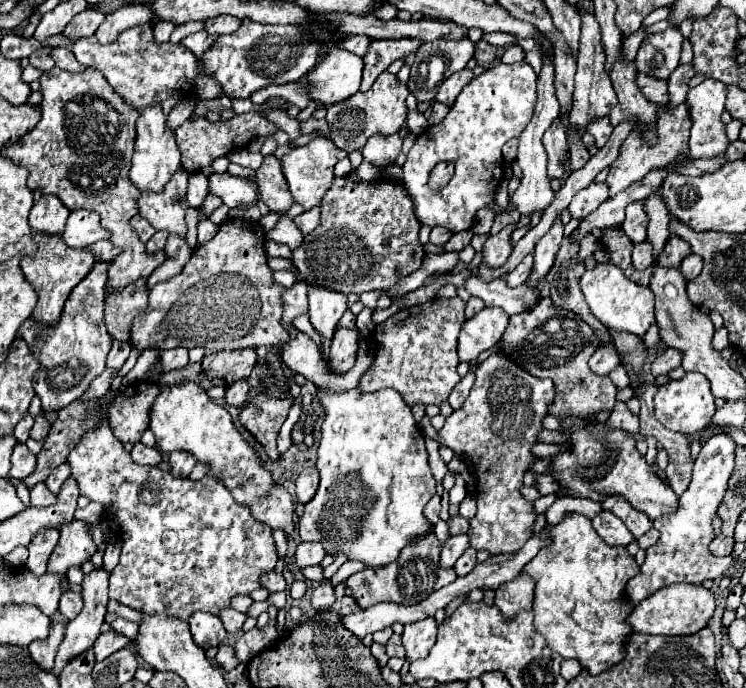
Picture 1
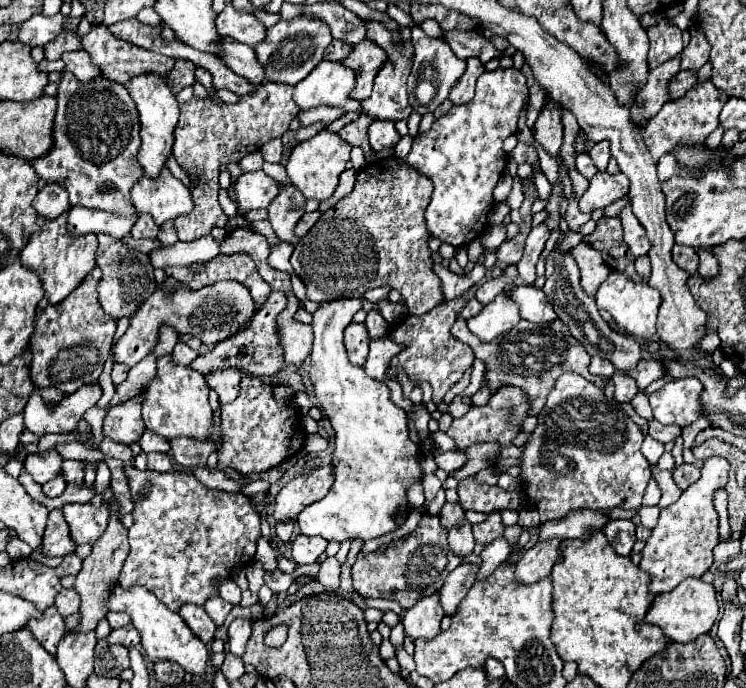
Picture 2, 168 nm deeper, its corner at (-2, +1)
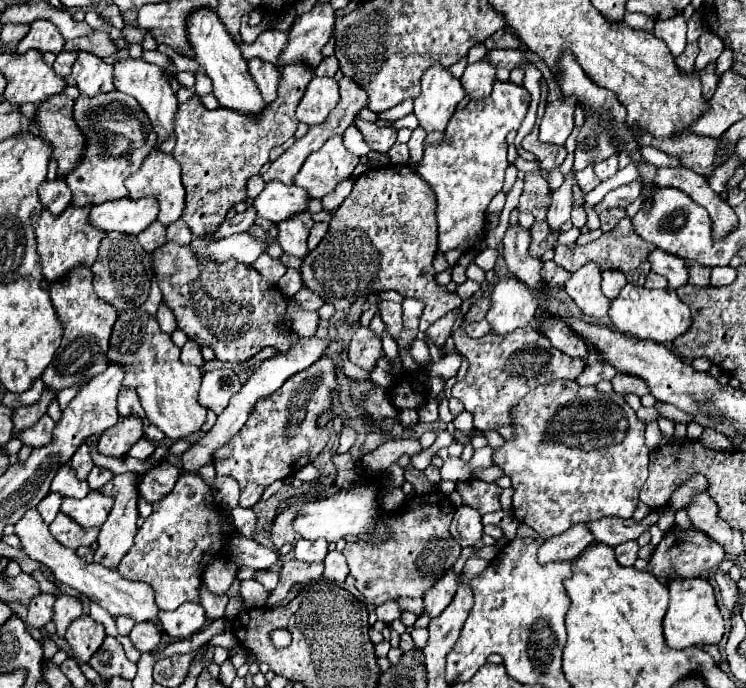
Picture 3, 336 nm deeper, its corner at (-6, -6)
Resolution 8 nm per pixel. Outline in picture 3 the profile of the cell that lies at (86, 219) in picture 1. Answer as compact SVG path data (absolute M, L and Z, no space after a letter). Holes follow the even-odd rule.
M154 198L140 200L112 200L90 208L90 224L104 232L128 232L140 234L158 216L158 204Z

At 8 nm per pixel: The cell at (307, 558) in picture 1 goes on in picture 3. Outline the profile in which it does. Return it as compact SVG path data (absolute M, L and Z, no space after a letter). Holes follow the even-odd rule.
M300 538L294 544L294 556L300 562L322 562L328 554L328 542L326 540L304 540Z

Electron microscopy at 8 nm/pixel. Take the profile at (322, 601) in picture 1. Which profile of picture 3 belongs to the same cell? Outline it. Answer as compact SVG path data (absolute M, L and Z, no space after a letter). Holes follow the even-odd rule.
M336 550L328 552L326 560L324 560L324 578L342 586L346 576L348 576L348 566L346 566L344 556L340 552L336 552Z

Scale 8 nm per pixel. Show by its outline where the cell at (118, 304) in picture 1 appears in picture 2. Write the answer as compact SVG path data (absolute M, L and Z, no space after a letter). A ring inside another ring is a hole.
M100 233L98 235L98 251L96 251L96 265L102 269L102 279L98 285L100 305L104 311L116 319L132 315L142 301L146 301L154 291L154 267L150 265L150 257L128 247L122 239L110 237Z

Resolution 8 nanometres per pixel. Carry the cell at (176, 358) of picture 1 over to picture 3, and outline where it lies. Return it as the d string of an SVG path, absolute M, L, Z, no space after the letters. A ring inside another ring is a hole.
M188 340L182 348L182 362L184 364L194 364L194 366L202 366L204 364L204 358L200 354L200 348L194 340Z

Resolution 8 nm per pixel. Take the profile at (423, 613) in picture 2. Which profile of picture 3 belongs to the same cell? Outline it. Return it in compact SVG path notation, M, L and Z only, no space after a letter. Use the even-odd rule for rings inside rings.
M448 570L426 594L424 594L424 612L430 618L436 618L444 612L444 608L452 602L454 594L456 594L456 574L452 570Z

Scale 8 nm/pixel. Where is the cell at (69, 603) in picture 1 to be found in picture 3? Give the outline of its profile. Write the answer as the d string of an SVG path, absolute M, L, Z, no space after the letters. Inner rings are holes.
M58 596L58 600L54 602L54 624L56 624L56 634L60 638L64 638L68 624L72 624L72 620L76 620L82 614L82 606L78 602L78 598L74 596Z

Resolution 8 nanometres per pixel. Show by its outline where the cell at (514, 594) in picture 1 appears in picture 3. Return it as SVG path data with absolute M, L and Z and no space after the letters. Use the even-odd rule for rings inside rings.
M576 524L568 528L568 532L554 536L552 540L546 540L538 548L538 564L568 562L576 558L590 542L594 542L594 536L586 528L586 524Z

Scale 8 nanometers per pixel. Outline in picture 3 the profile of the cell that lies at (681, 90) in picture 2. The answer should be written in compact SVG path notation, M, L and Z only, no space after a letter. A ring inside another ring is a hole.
M708 64L704 70L700 70L698 78L702 82L702 96L704 96L704 100L710 100L710 96L716 90L716 84L718 84L718 76L714 74L714 64Z

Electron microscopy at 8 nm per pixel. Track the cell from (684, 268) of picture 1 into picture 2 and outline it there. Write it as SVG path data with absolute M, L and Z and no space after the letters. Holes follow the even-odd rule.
M700 251L698 257L700 257L700 269L698 269L698 273L700 273L704 279L716 277L716 275L718 275L718 269L720 269L720 263L718 263L716 255L710 253L710 251Z

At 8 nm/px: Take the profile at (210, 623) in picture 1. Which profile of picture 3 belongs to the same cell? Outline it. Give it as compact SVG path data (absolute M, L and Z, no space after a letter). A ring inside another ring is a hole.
M186 602L174 612L160 610L160 620L166 634L172 638L190 638L206 626L204 608L194 602Z

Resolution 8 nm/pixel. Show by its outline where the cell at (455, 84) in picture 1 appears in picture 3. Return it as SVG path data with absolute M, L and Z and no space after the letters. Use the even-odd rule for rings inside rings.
M480 60L476 64L468 64L460 82L466 90L466 96L470 100L480 100L492 92L492 84L496 80L496 70L490 66L490 62Z

